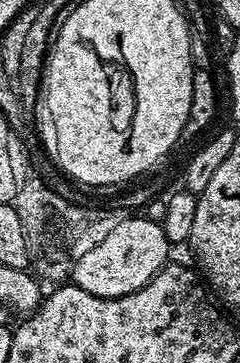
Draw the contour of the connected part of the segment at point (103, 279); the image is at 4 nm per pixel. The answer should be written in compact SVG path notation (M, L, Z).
M127 215L121 223L117 223L117 227L113 227L113 231L109 231L109 235L105 235L105 239L101 239L101 243L97 243L97 247L89 247L89 251L85 251L81 259L77 259L70 280L77 287L81 287L81 291L89 291L89 295L98 297L129 295L145 287L145 283L152 281L160 269L168 264L167 249L169 250L169 242L160 222L151 221L146 215L139 217Z

